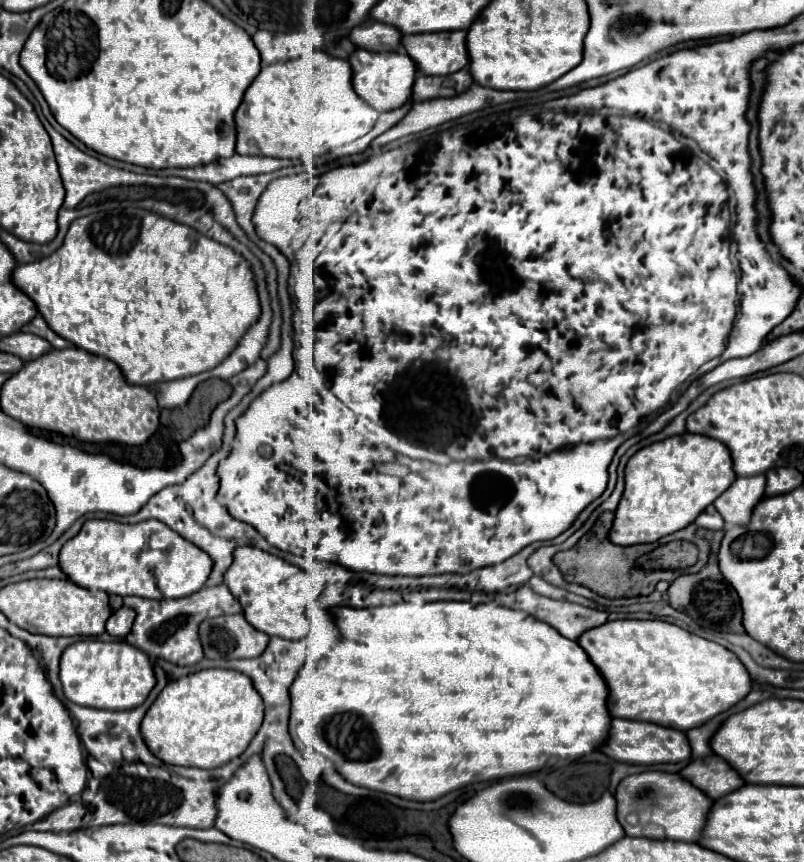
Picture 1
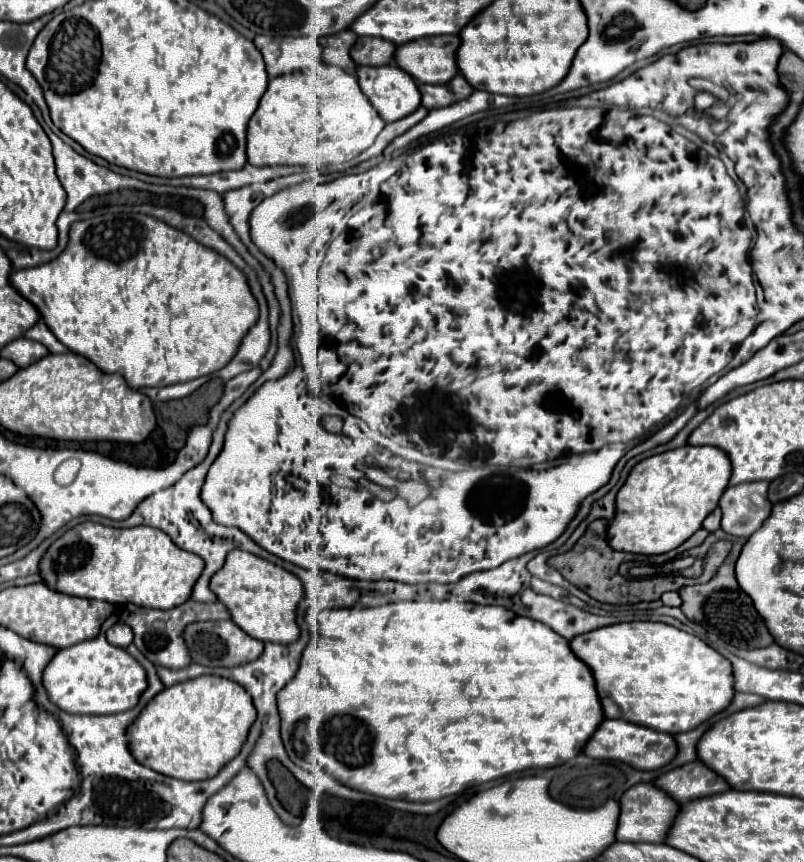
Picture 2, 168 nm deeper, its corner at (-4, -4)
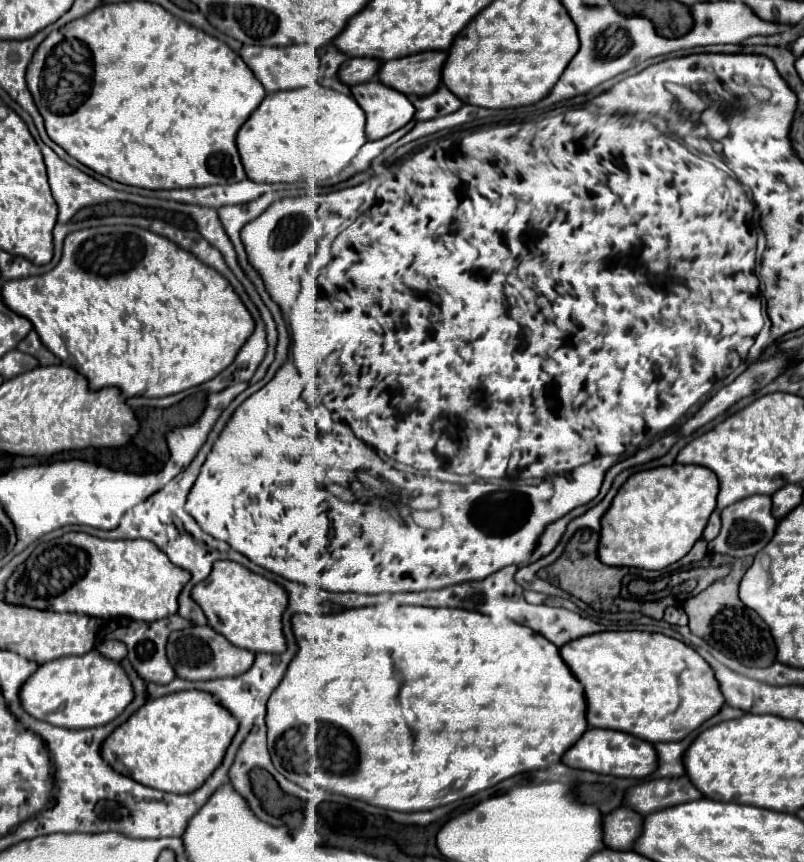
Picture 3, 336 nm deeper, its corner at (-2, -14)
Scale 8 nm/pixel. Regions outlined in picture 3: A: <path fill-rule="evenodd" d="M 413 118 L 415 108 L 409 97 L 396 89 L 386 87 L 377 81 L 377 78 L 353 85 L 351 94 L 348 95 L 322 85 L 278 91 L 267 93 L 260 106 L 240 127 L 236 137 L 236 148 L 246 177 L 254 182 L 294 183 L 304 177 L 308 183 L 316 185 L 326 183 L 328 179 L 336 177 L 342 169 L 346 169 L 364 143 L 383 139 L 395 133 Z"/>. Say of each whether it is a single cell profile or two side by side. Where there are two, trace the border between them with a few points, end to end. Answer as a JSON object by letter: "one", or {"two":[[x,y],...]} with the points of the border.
{"A":{"two":[[351,94],[365,115],[364,132],[367,140]]}}

